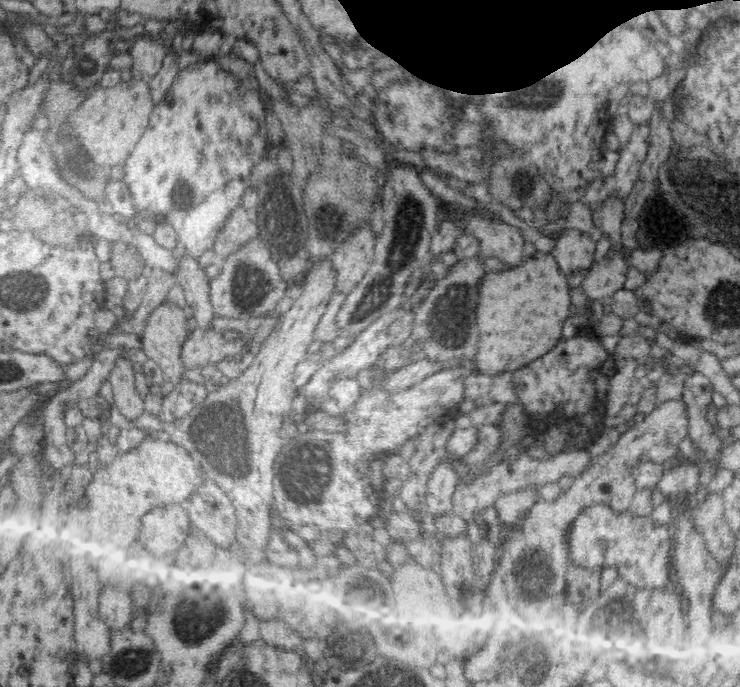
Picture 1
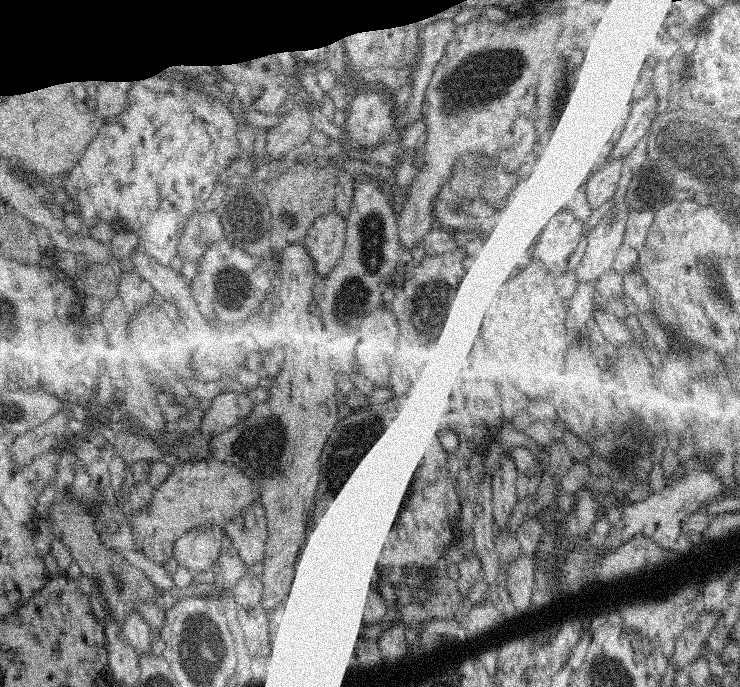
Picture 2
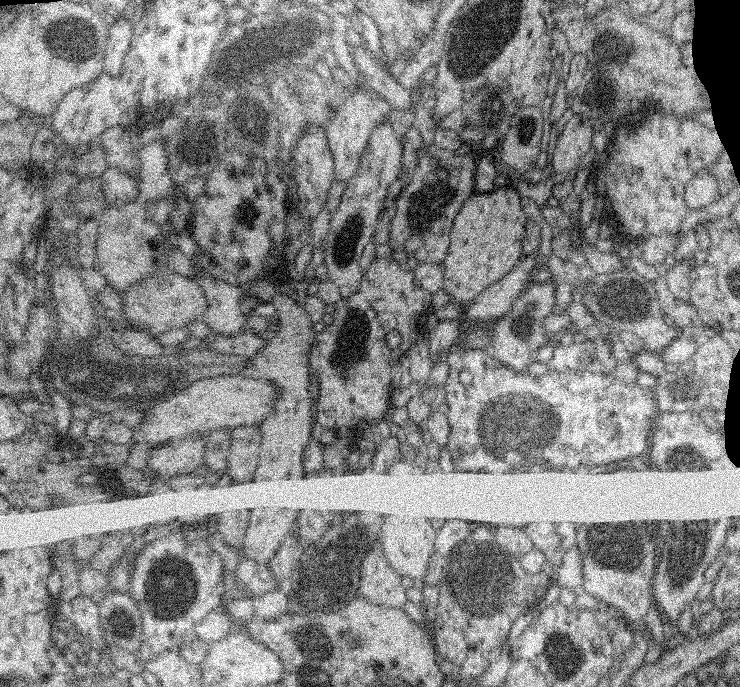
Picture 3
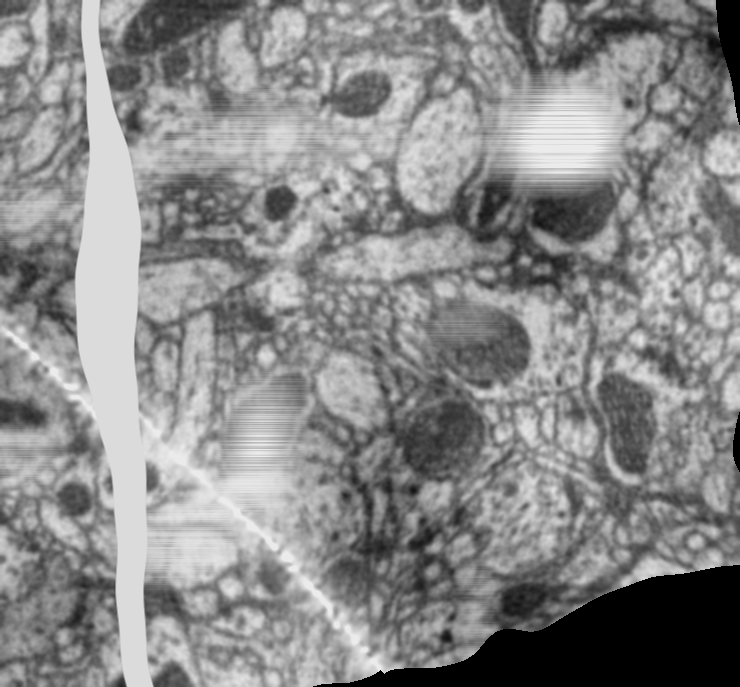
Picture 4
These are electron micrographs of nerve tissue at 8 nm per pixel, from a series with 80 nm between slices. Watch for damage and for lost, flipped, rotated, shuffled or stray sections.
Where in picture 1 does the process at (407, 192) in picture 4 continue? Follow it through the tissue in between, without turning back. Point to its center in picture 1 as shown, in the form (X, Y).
(523, 306)

